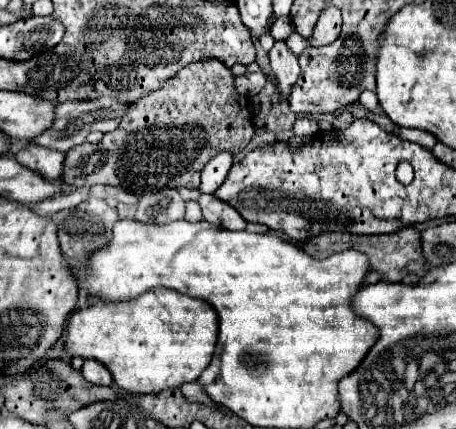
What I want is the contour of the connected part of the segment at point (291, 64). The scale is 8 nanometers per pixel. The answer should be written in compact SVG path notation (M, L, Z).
M275 41L273 49L269 51L269 59L271 59L273 75L277 79L277 91L287 101L289 93L291 93L297 77L299 77L297 57L289 51L285 41Z

